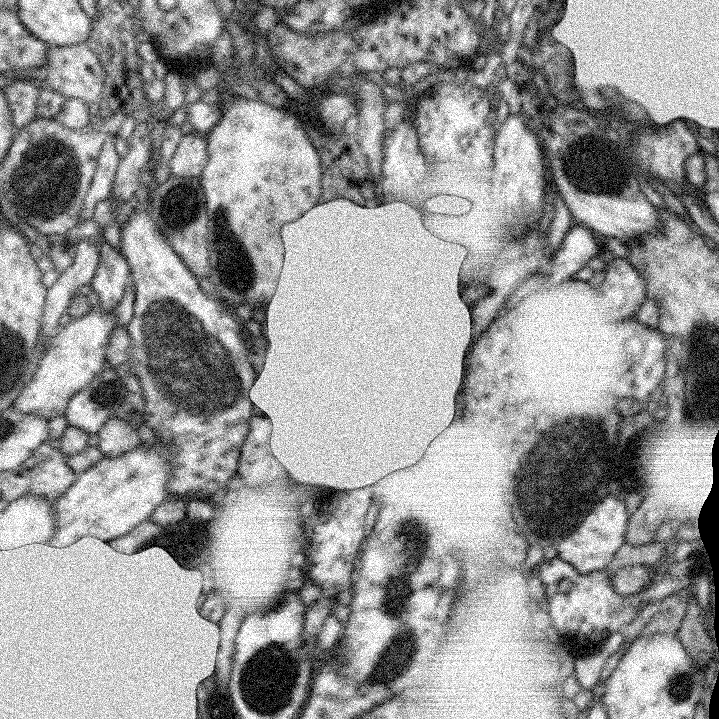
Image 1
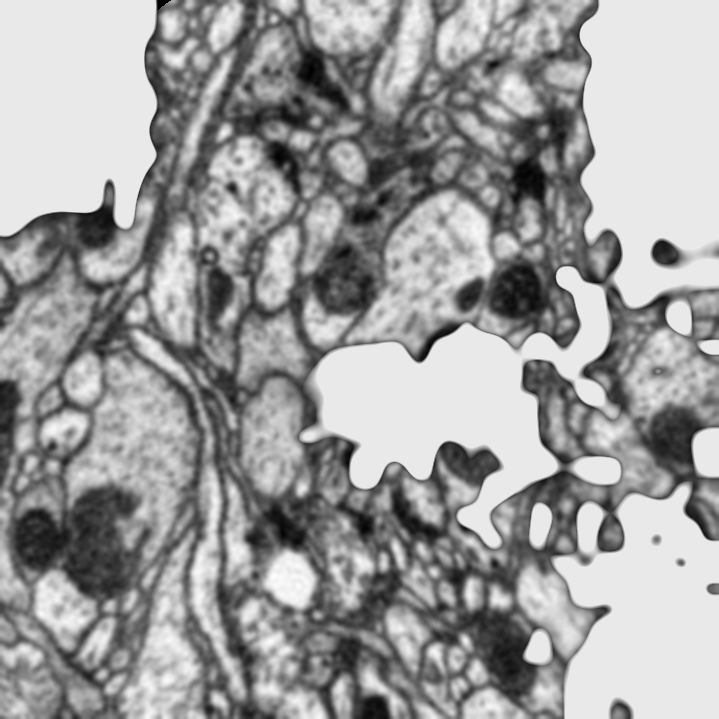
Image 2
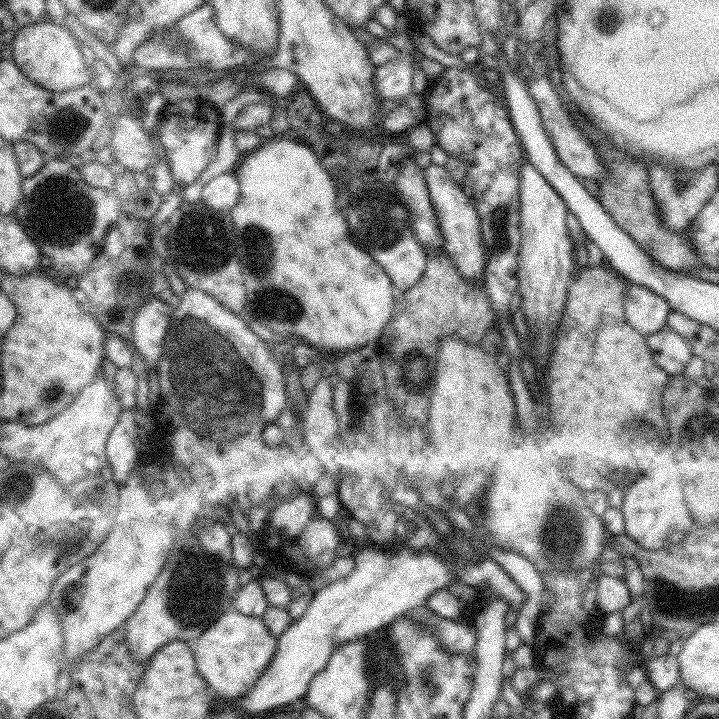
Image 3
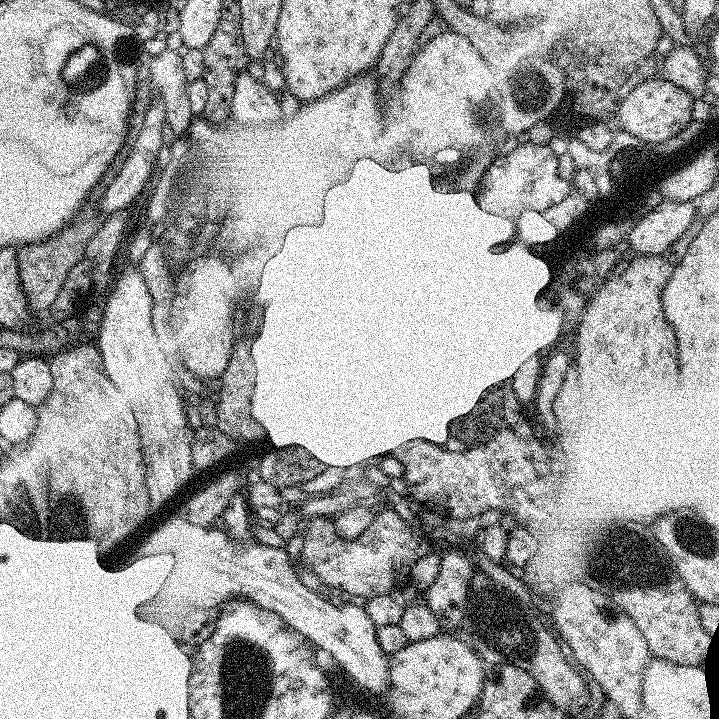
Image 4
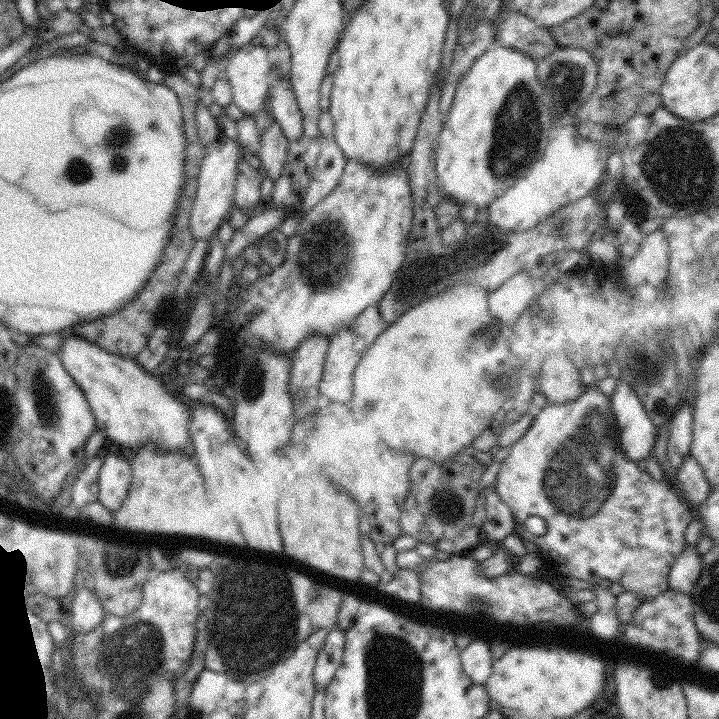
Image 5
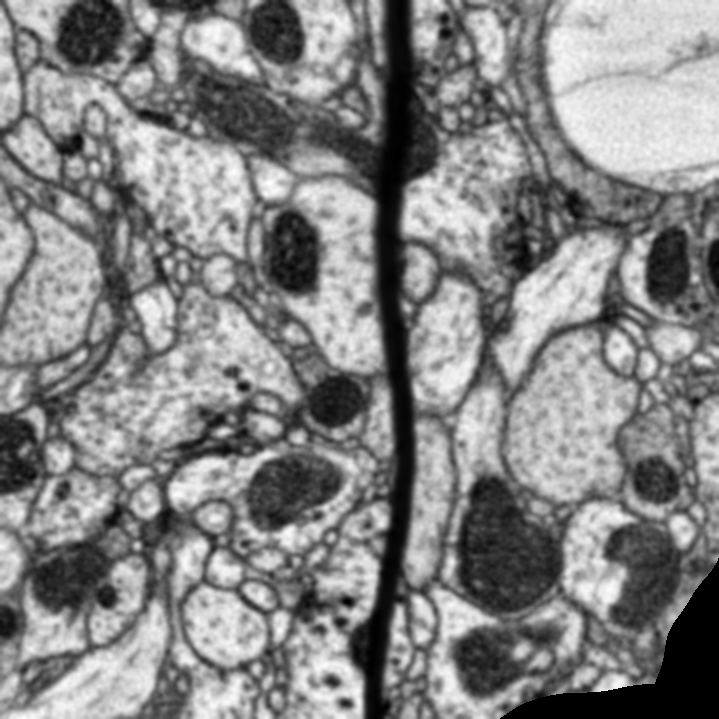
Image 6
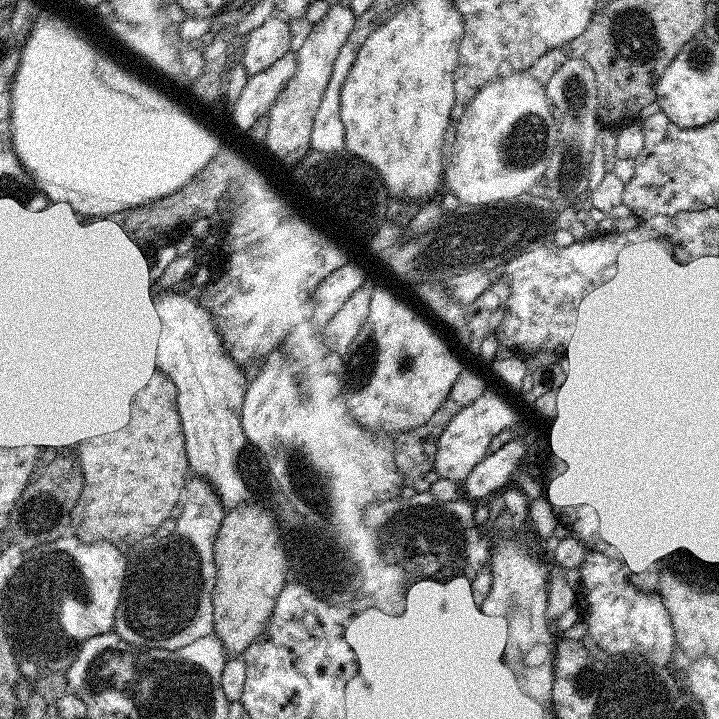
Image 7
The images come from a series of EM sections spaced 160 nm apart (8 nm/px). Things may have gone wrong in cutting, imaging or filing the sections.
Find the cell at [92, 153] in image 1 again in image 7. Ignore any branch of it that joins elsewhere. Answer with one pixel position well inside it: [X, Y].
[571, 299]

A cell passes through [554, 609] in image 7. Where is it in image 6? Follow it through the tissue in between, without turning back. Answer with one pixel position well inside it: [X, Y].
[146, 501]

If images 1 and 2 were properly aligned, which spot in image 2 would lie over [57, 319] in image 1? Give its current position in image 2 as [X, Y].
[611, 386]

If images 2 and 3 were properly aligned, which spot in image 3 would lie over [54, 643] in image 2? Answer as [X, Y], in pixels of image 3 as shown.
[669, 528]

